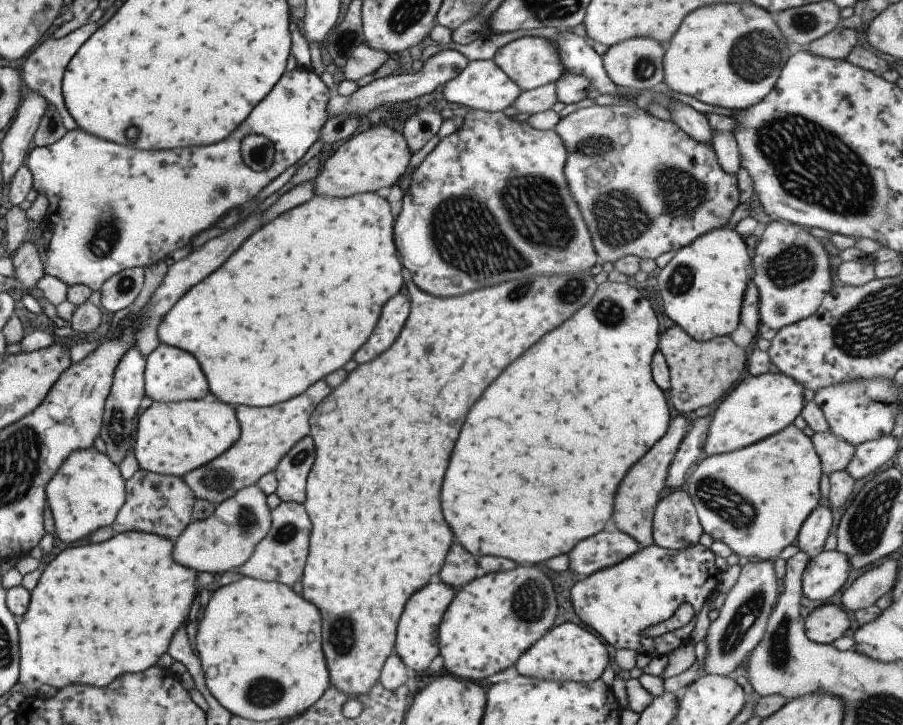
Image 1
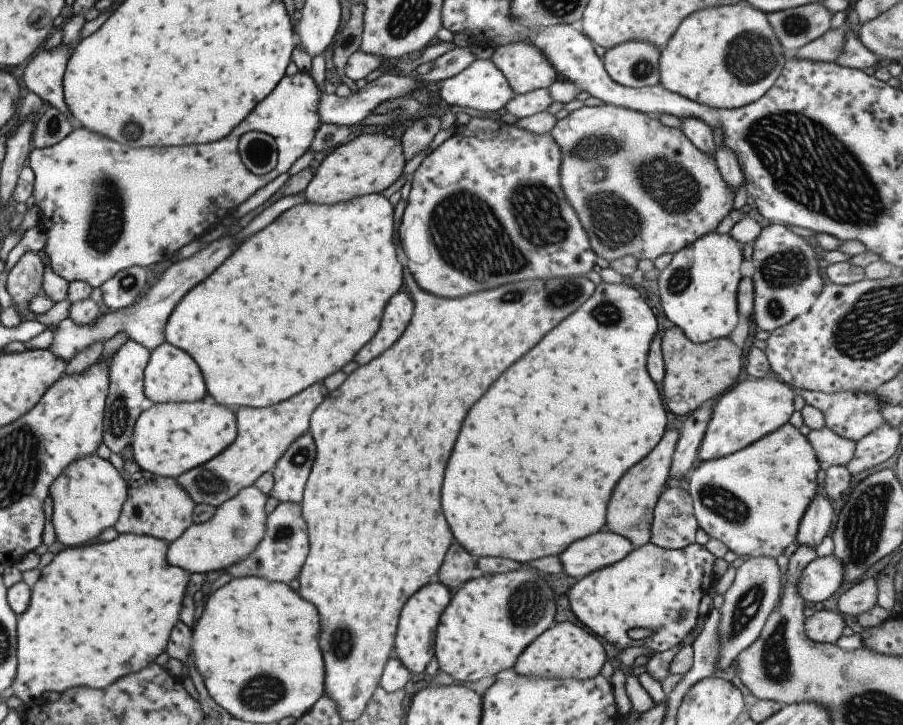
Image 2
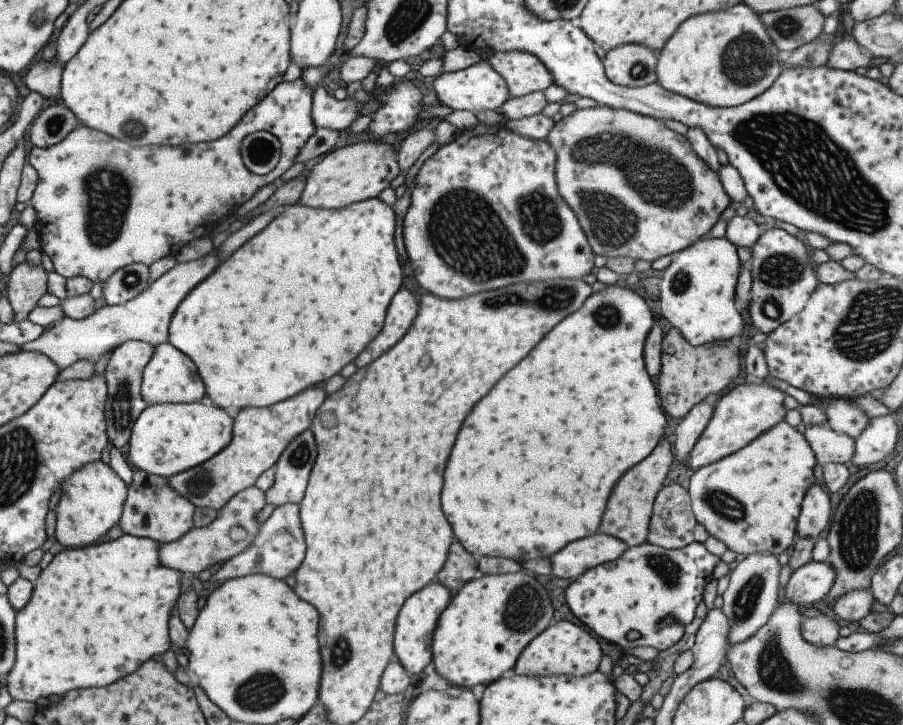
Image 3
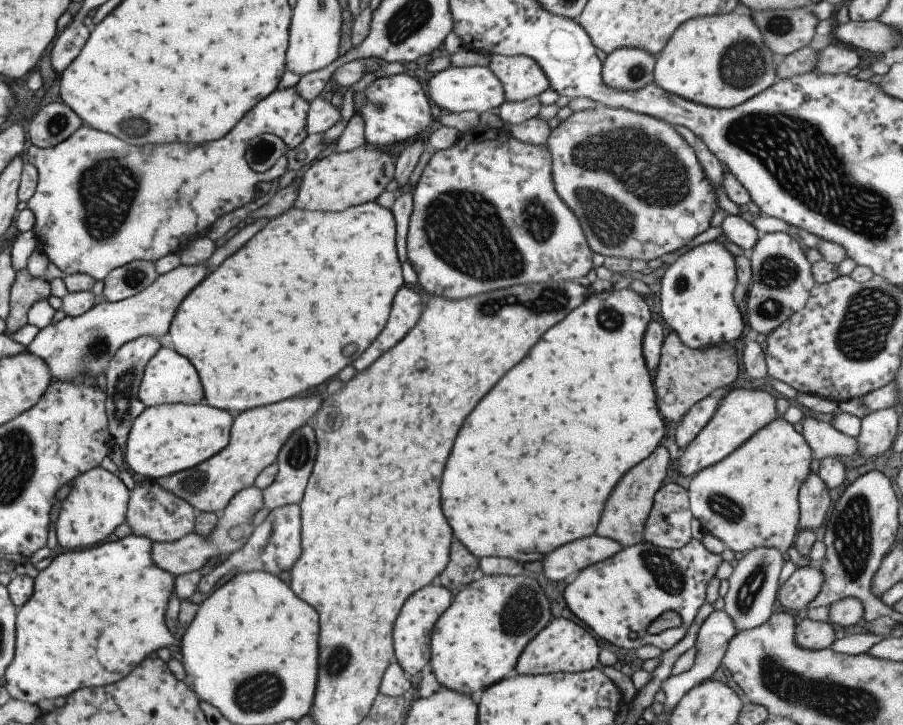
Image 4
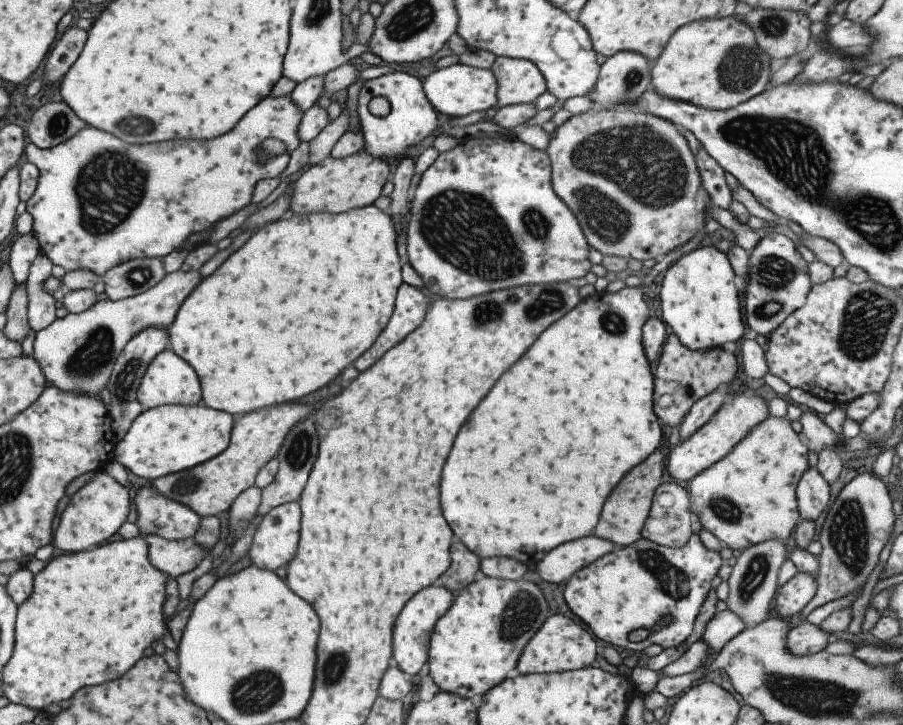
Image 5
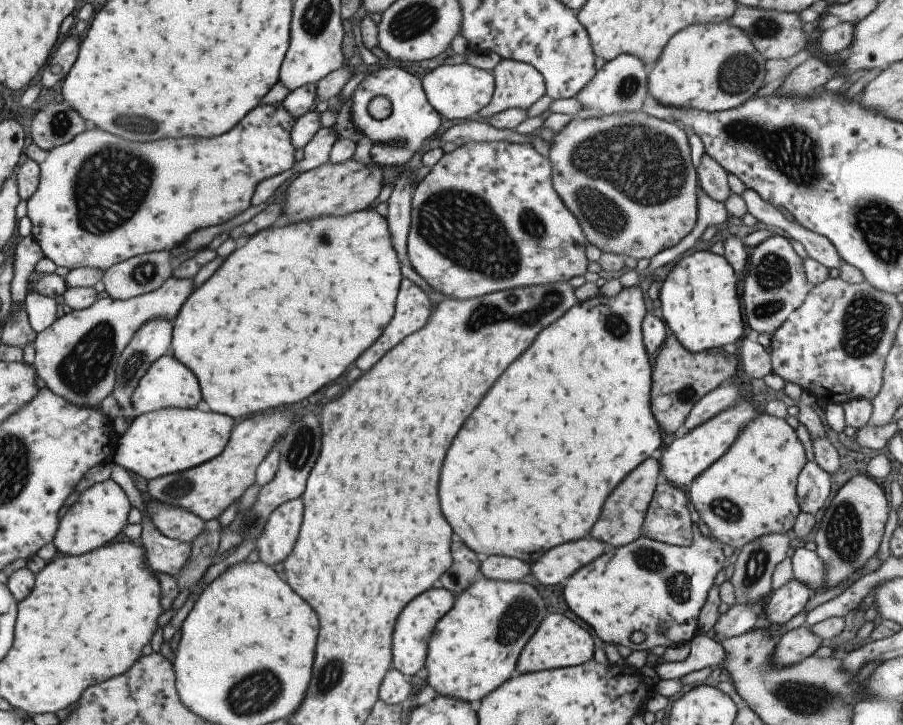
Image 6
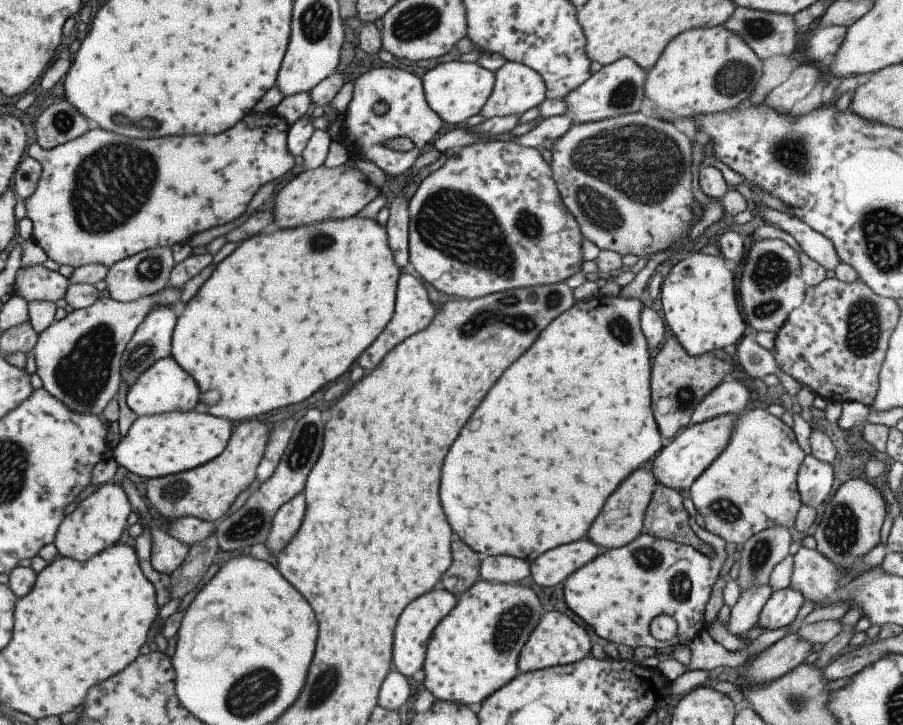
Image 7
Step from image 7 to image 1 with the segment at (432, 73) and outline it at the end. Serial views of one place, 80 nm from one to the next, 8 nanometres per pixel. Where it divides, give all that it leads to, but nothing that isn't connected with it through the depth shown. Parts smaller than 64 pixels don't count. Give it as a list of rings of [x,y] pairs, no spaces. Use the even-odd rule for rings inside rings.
[[[483,59],[468,61],[466,67],[455,78],[443,85],[442,91],[447,102],[492,113],[504,111],[507,106],[512,106],[522,90],[495,64],[493,59]]]

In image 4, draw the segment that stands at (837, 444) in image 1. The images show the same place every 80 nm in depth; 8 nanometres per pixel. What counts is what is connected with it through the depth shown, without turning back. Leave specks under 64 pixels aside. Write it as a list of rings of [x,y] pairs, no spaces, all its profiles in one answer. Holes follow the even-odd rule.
[[[813,416],[802,420],[802,435],[809,446],[812,458],[823,460],[827,457],[843,458],[856,452],[856,441],[839,431],[828,422],[819,421]]]

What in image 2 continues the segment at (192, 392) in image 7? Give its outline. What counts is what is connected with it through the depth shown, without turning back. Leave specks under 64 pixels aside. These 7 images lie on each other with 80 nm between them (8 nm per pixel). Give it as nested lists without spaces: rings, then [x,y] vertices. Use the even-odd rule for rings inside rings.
[[[163,341],[149,353],[142,374],[142,391],[153,403],[193,402],[206,395],[206,386],[199,367],[189,354]]]

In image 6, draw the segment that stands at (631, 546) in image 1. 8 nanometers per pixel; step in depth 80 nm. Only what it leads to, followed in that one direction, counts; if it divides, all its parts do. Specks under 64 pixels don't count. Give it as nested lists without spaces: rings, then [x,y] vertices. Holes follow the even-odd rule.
[[[587,535],[546,550],[537,562],[530,564],[530,573],[541,584],[555,586],[579,567],[601,556],[607,548],[607,544]]]

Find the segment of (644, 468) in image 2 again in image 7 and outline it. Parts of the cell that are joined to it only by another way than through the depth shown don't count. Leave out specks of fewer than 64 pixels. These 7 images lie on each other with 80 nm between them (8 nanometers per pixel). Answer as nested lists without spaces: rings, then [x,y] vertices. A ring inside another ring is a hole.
[[[636,468],[605,499],[596,519],[590,524],[586,538],[603,549],[617,548],[629,544],[642,530],[642,516],[649,504],[657,484],[650,470]]]

